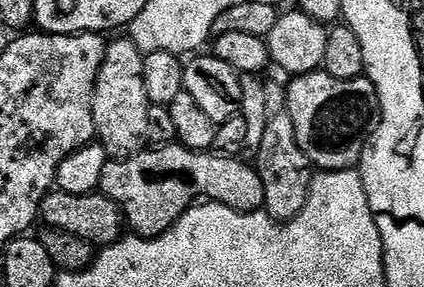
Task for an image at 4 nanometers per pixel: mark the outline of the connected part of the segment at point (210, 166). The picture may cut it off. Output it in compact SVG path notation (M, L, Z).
M176 142L162 146L151 146L134 156L108 159L101 173L99 191L108 196L123 212L126 227L134 235L144 238L164 236L168 230L187 213L200 198L207 202L224 204L238 212L258 212L265 202L265 186L258 171L242 159L210 152L194 152Z

